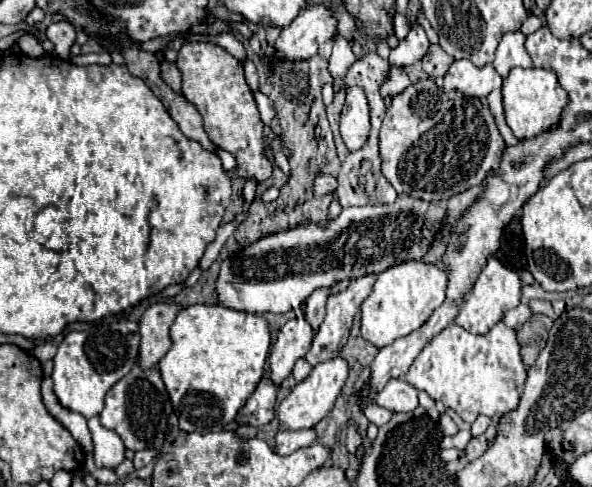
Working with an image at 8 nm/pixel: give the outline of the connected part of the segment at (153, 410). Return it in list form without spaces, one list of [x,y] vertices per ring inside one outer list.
[[[134,364],[132,370],[108,390],[100,420],[104,428],[114,430],[122,438],[124,446],[134,452],[146,448],[156,452],[168,450],[180,434],[178,416],[172,410],[172,402],[166,394],[166,386],[158,374],[158,368],[144,370],[138,364]]]

